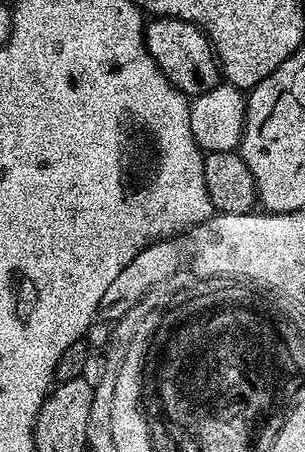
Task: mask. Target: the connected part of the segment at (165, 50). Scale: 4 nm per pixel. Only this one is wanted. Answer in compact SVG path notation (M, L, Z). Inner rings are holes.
M155 17L146 24L145 38L147 52L153 62L161 69L161 73L169 83L174 85L182 95L194 97L213 89L220 82L221 72L211 42L201 28L194 23L186 23L180 19Z

